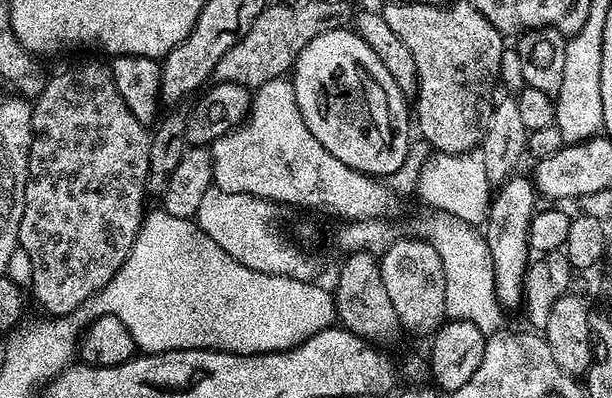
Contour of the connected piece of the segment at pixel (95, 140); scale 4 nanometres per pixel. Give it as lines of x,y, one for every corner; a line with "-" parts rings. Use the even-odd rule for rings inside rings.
82,63
79,67
70,67
59,75
54,75
42,84
42,91
32,103
32,125
30,126
30,160
26,170
26,192
24,193
24,213
18,222
18,247
28,253
32,261
32,273
29,286
34,287
34,295
50,317
71,315
76,308
82,306
90,296
104,289
112,277
124,265
128,253
134,248
138,231
142,228
144,212
147,210
147,179
149,177
149,147
151,132
147,124
136,121
132,117
132,109
124,105
124,97
120,97
120,89
116,89
116,81
112,77
109,66
103,63

